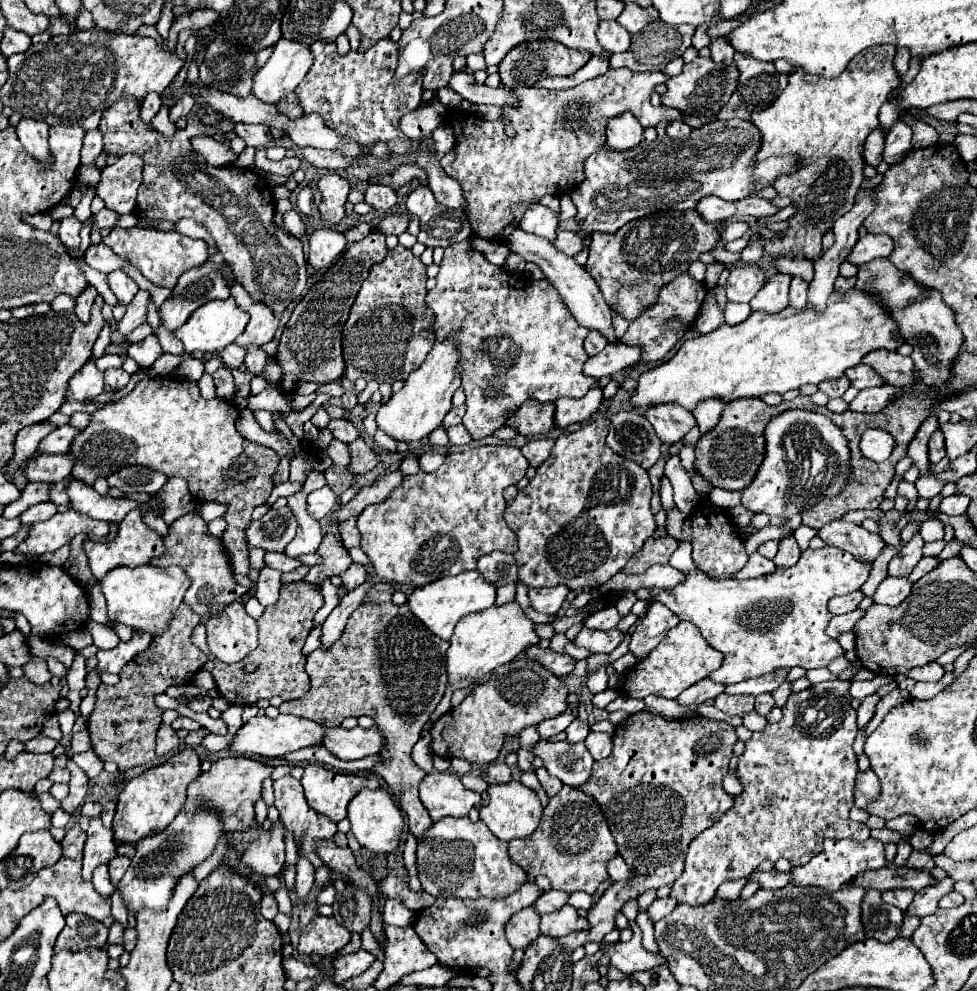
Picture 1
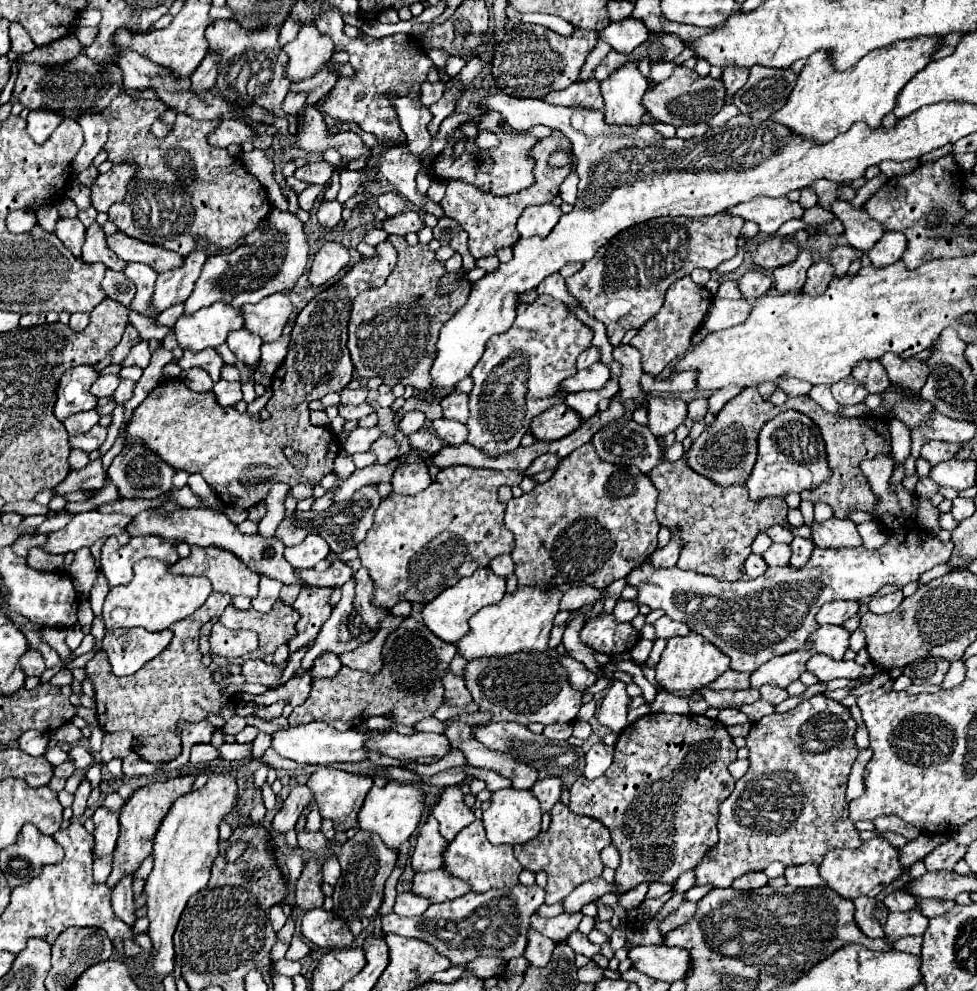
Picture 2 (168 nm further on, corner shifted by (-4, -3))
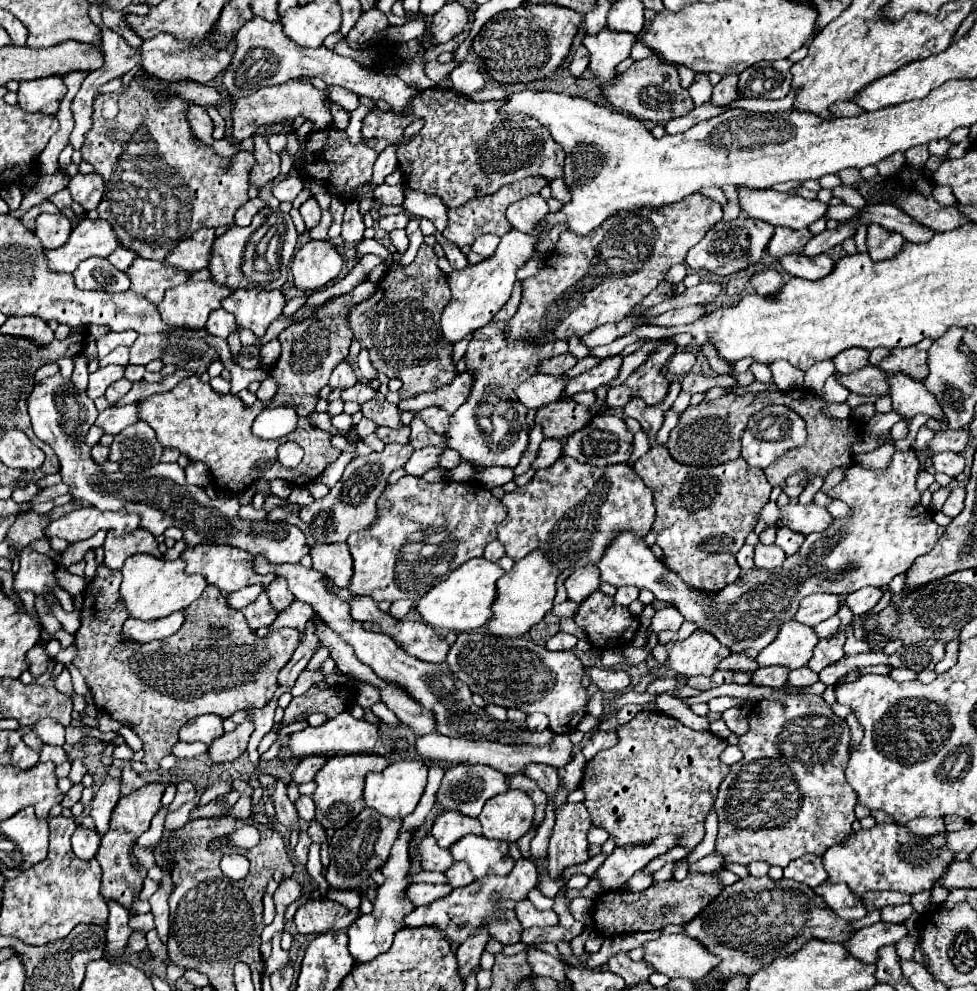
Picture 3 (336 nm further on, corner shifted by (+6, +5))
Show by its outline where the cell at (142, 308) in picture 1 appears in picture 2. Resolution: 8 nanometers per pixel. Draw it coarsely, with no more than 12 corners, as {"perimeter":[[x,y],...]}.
{"perimeter":[[195,250],[183,268],[159,274],[153,308],[187,300],[207,254]]}

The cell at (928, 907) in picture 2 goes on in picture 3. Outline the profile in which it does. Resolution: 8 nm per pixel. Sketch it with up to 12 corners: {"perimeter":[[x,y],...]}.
{"perimeter":[[911,904],[885,906],[883,922],[905,922],[913,914]]}

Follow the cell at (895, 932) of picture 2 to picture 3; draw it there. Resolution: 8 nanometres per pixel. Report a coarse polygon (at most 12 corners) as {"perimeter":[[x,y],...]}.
{"perimeter":[[875,922],[845,942],[863,962],[907,934],[905,924]]}

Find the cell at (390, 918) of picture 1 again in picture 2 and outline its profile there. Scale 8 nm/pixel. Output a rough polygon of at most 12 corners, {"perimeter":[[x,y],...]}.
{"perimeter":[[413,892],[397,896],[393,912],[411,918],[421,916],[431,900]]}

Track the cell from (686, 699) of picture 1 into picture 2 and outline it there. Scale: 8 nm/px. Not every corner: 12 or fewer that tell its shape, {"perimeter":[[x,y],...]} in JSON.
{"perimeter":[[723,672],[709,688],[745,690],[749,688],[749,672]]}

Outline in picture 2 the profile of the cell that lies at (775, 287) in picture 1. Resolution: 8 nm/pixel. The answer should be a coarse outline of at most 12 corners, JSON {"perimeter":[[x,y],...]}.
{"perimeter":[[799,248],[799,256],[773,270],[779,292],[803,288],[813,254]]}

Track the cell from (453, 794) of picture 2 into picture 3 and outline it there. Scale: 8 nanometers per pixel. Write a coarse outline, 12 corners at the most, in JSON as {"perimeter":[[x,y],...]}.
{"perimeter":[[441,810],[431,834],[449,848],[465,834],[481,834],[477,818],[457,810]]}

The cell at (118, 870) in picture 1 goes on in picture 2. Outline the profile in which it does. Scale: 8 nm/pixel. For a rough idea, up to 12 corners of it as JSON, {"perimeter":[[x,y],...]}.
{"perimeter":[[125,876],[111,894],[115,916],[135,924],[133,876]]}

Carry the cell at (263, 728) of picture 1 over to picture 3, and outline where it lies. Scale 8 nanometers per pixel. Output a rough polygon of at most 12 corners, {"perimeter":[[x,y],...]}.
{"perimeter":[[349,712],[289,734],[293,756],[371,752],[375,724]]}

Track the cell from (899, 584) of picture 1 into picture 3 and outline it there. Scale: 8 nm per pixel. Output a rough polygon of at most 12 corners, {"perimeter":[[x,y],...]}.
{"perimeter":[[865,586],[847,596],[853,616],[869,612],[883,596],[881,588]]}

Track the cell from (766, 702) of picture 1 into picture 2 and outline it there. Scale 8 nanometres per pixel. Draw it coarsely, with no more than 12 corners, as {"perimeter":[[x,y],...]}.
{"perimeter":[[771,684],[759,688],[761,700],[773,706],[789,698],[785,688]]}

